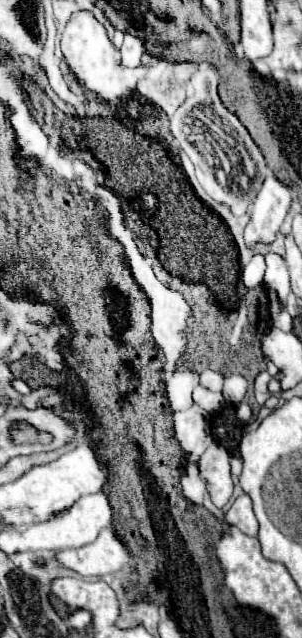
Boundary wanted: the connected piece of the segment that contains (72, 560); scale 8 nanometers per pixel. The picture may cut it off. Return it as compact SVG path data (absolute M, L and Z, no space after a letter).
M104 528L98 538L82 548L60 550L54 556L60 566L78 572L84 578L98 578L132 564L132 554L126 544L114 534L114 528Z

